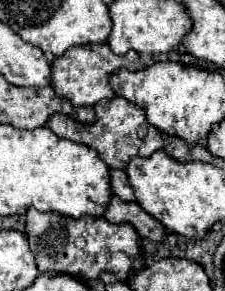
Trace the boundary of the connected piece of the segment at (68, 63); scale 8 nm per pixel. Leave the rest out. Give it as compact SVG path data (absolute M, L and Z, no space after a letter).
M88 44L88 46L78 46L70 48L64 56L52 60L52 88L56 96L68 98L76 106L94 106L96 102L104 98L114 98L114 92L108 84L108 76L116 68L126 68L126 70L142 70L144 62L136 52L128 52L124 56L116 56L108 44Z

